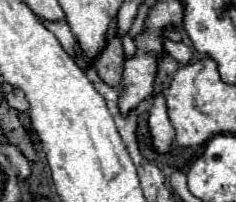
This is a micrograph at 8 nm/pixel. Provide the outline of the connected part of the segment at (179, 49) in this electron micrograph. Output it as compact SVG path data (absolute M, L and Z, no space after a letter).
M166 40L166 42L164 42L164 48L166 48L166 52L168 52L172 58L176 58L176 60L182 62L182 64L190 62L190 58L192 58L192 50L190 50L184 42L170 42L170 40Z

